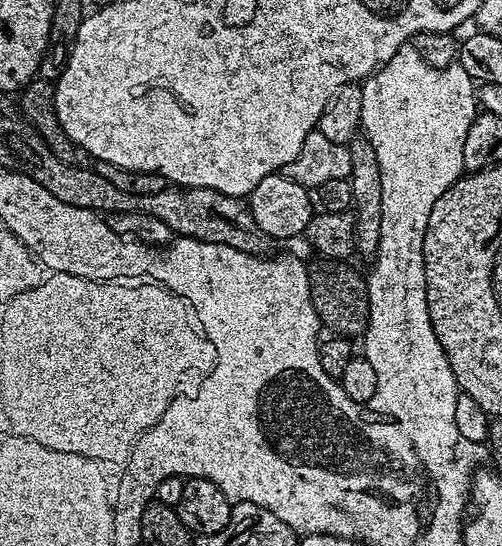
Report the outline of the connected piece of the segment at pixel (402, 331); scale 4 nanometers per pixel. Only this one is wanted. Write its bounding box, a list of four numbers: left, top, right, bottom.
[360,45,479,403]

